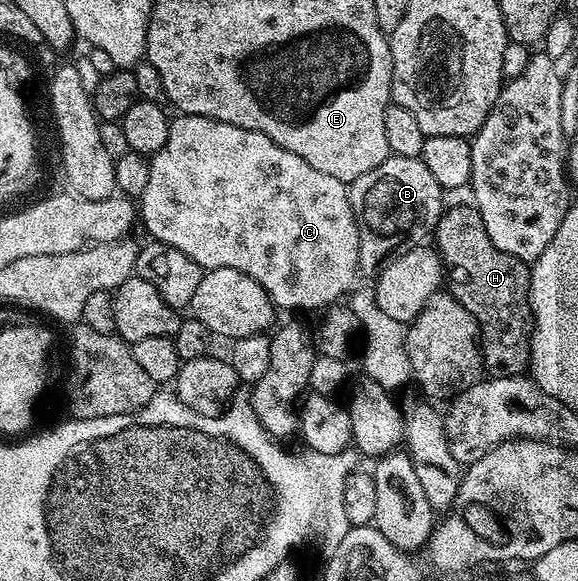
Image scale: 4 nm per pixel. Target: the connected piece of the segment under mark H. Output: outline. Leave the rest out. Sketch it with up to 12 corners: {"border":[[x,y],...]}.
{"border":[[473,204],[432,234],[493,377],[530,365],[530,269]]}

